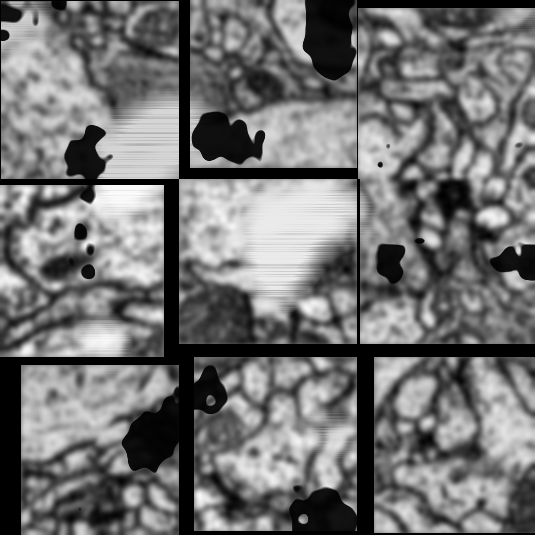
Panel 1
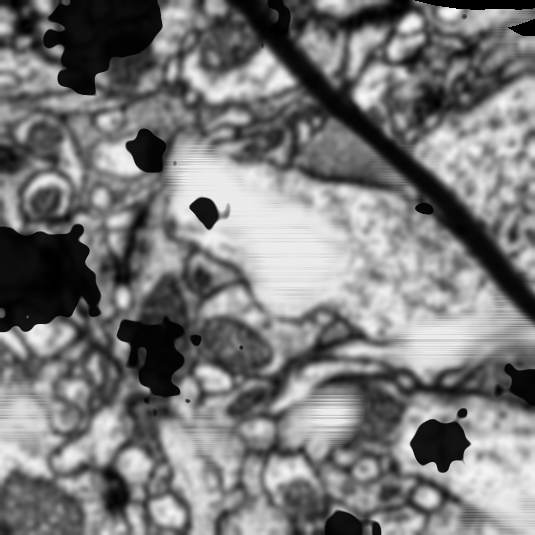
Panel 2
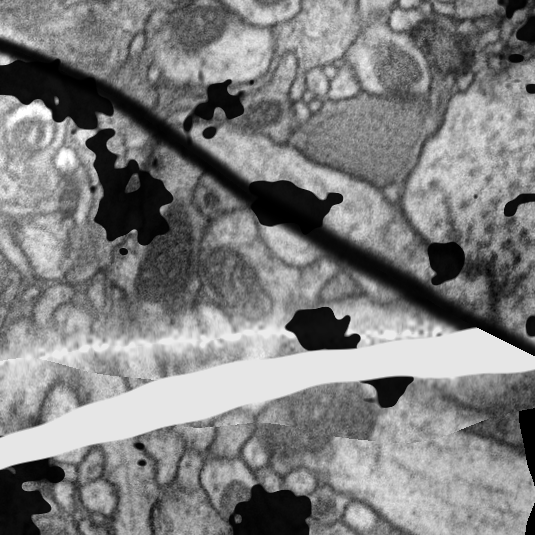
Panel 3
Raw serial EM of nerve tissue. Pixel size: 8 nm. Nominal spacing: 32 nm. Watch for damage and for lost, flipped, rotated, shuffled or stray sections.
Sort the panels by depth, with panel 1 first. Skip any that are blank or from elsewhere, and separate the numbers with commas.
1, 3, 2

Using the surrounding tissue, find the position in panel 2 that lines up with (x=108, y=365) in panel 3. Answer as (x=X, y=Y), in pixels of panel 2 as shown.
(x=137, y=431)

